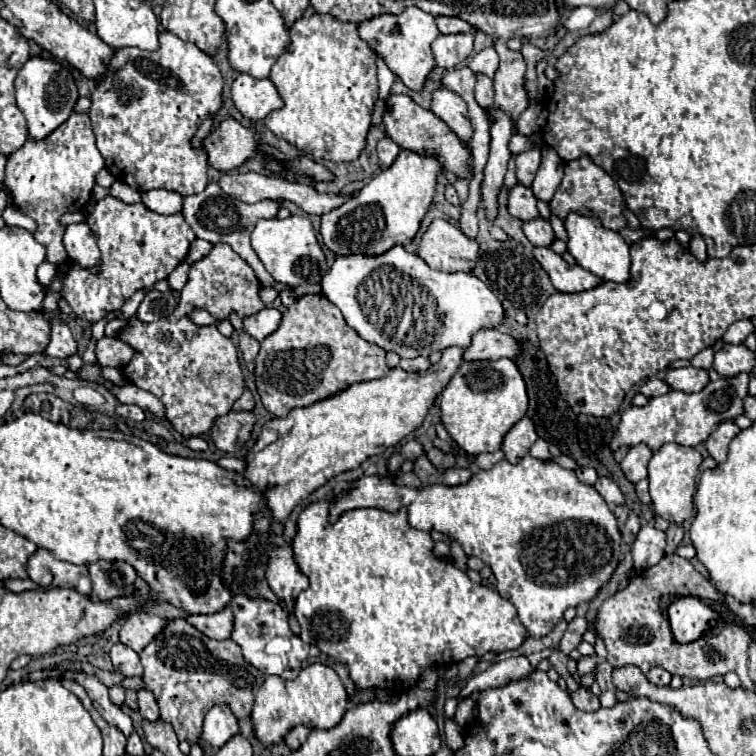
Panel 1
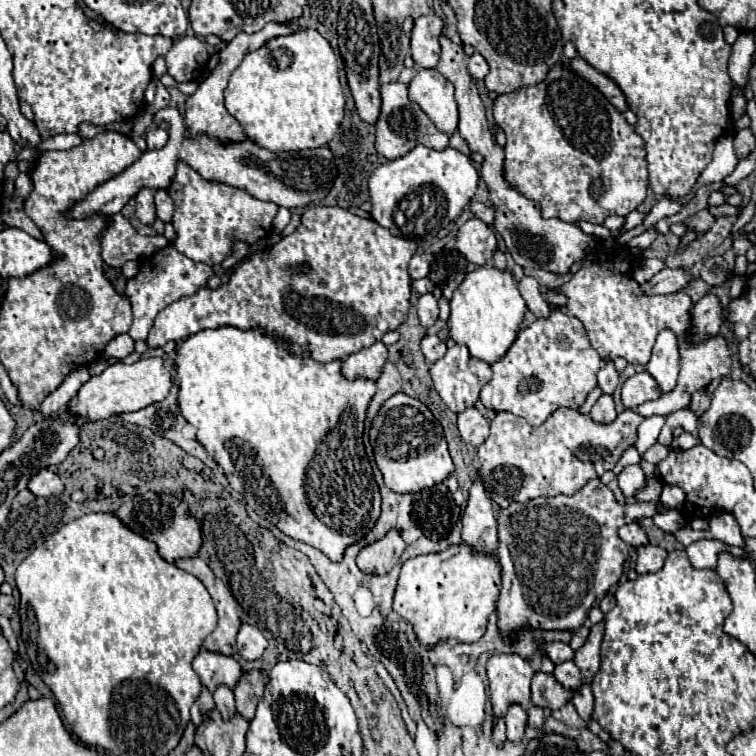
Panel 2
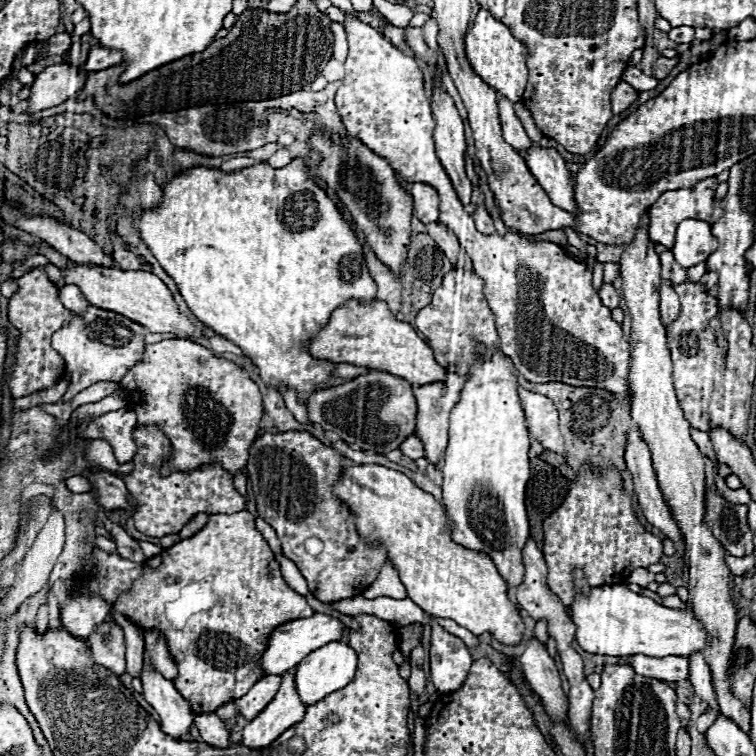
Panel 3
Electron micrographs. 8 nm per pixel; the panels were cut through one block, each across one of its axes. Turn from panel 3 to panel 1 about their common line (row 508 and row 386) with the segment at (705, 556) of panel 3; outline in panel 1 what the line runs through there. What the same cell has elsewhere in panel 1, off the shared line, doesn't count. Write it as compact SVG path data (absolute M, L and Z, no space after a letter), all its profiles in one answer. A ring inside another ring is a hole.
M678 368L678 370L668 370L666 374L666 382L672 390L680 390L680 392L700 392L708 382L708 372L706 370L698 370L698 368Z

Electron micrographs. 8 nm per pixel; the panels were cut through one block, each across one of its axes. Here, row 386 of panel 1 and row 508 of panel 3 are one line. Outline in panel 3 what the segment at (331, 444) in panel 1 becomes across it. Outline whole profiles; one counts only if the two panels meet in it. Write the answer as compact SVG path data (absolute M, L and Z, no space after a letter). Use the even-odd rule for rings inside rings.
M354 464L342 468L340 478L334 482L334 496L344 502L354 514L356 532L364 538L364 542L368 546L378 542L386 548L388 558L398 570L402 584L408 588L408 598L414 600L422 610L438 618L454 620L458 626L468 628L476 636L490 632L504 646L514 646L522 640L524 622L518 616L516 606L508 600L506 582L498 574L494 562L486 554L468 550L450 538L446 510L432 494L420 490L402 472L384 468L380 464Z

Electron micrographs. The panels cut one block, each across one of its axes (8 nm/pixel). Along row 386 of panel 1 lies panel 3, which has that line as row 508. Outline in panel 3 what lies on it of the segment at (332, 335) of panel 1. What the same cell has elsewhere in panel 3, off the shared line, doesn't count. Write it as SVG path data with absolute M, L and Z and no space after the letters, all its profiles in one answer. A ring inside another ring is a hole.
M284 432L264 434L254 440L248 460L248 478L252 480L252 492L256 498L258 514L276 530L282 542L282 554L290 558L308 582L310 592L322 602L338 602L362 594L380 574L386 564L384 548L370 548L356 534L352 512L332 494L334 482L340 478L342 466L348 460L334 448L324 446L318 438L308 432Z

